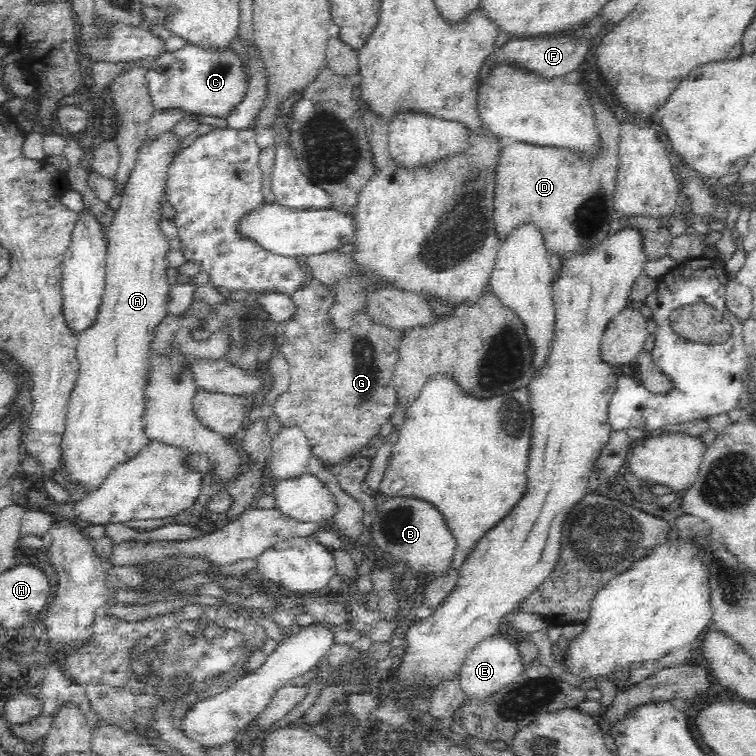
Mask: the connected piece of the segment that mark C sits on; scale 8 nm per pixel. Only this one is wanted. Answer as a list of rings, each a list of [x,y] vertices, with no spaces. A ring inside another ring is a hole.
[[[188,44],[181,50],[166,52],[151,62],[146,82],[155,111],[180,108],[186,114],[226,119],[246,94],[246,68],[231,48],[205,50]]]

